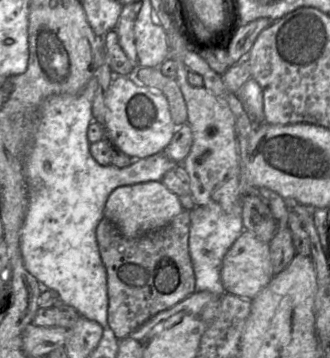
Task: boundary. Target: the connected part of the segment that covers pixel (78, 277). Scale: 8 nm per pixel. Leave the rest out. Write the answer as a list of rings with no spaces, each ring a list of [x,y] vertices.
[[[92,77],[79,93],[52,95],[40,105],[38,127],[24,161],[24,175],[33,187],[21,231],[21,251],[27,270],[43,288],[56,293],[81,316],[110,330],[107,272],[96,238],[106,201],[120,186],[161,181],[178,163],[161,151],[125,168],[100,165],[90,153],[87,138],[97,88],[97,78]]]

